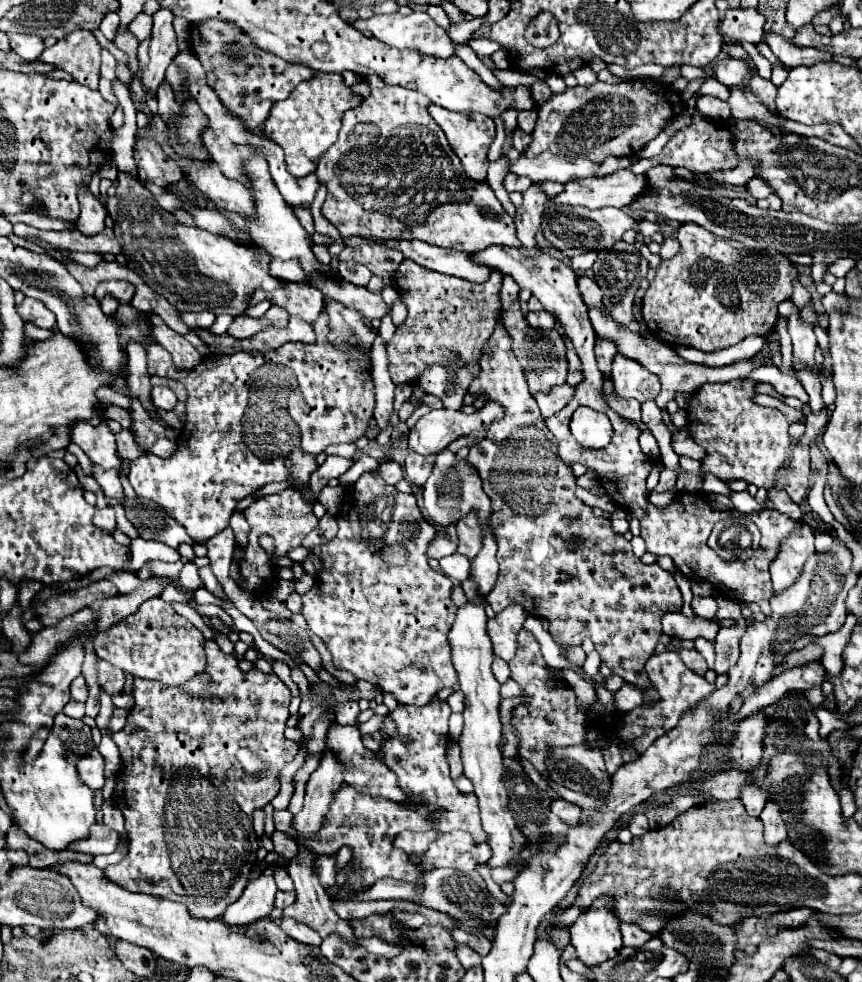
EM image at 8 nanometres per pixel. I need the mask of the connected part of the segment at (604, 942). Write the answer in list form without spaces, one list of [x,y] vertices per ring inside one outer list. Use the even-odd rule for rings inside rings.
[[[600,895],[570,927],[572,945],[584,965],[598,965],[622,949],[620,921],[612,909],[614,897]]]

